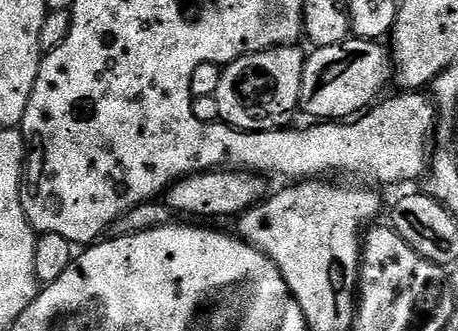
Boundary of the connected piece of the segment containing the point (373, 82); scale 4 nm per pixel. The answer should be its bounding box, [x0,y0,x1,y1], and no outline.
[300,36,395,120]

